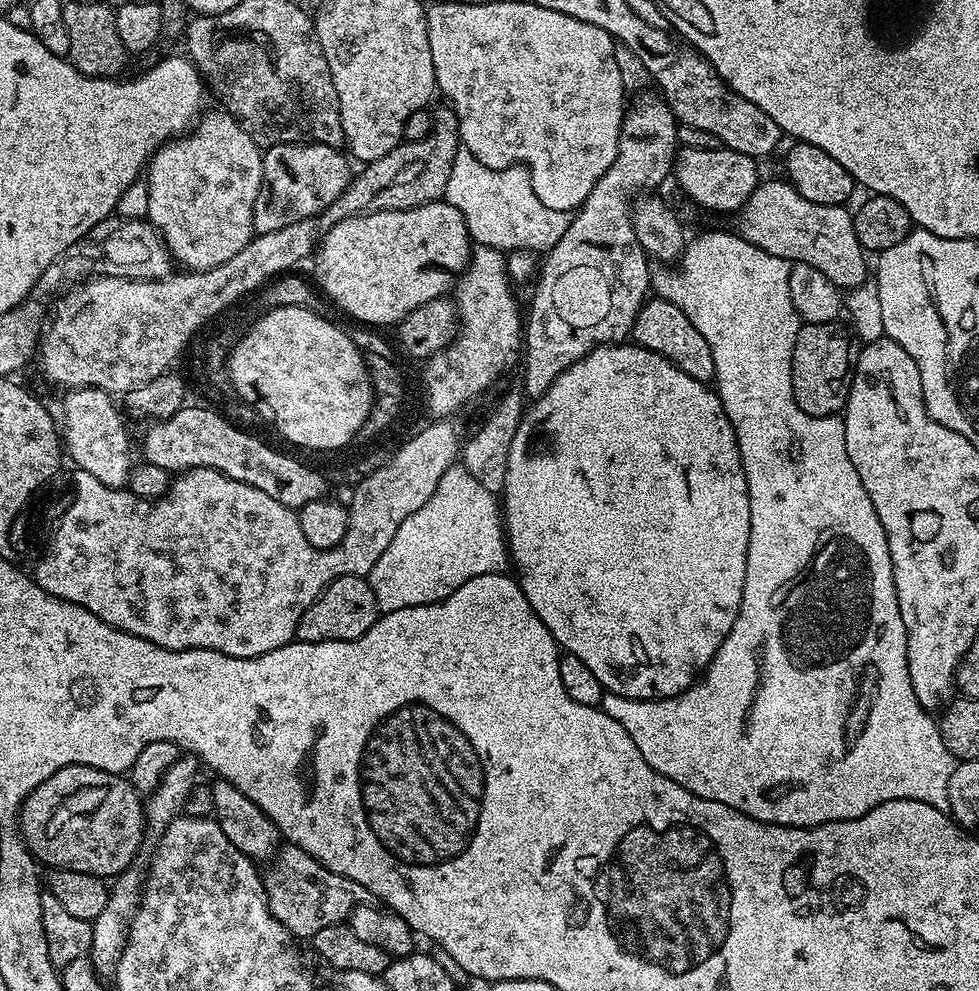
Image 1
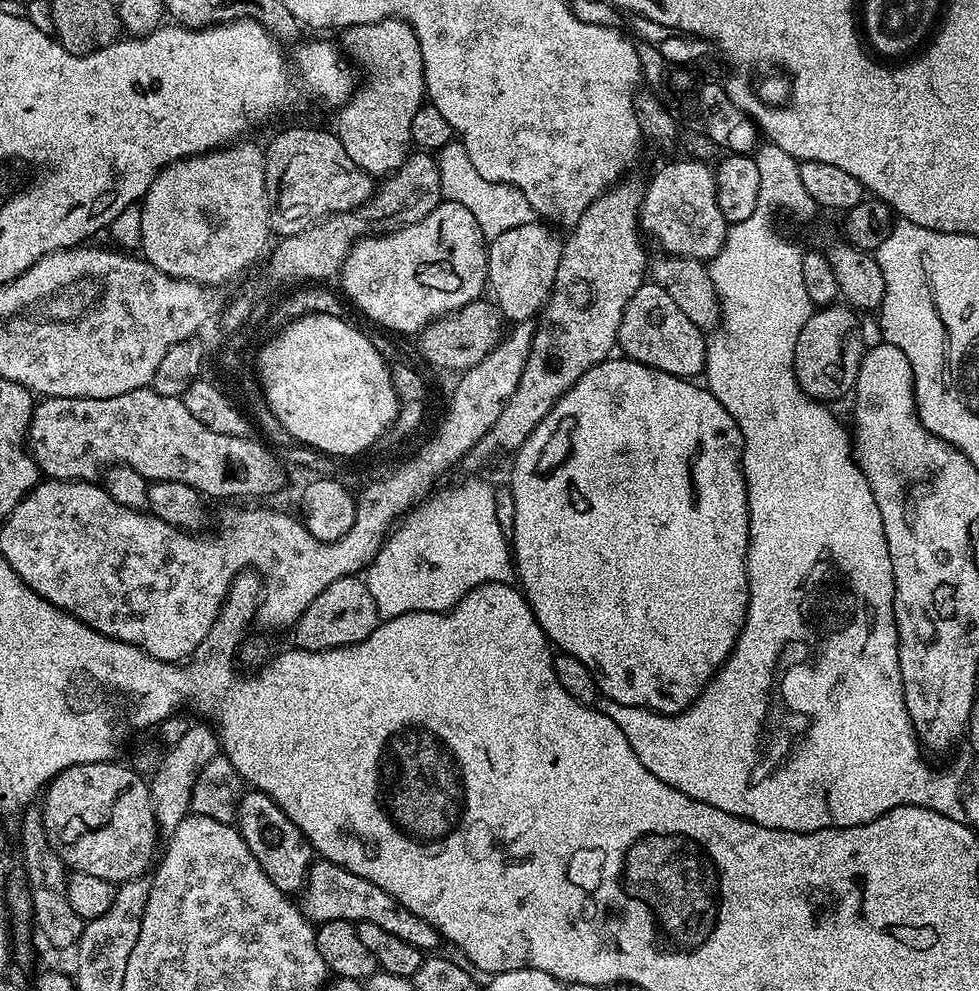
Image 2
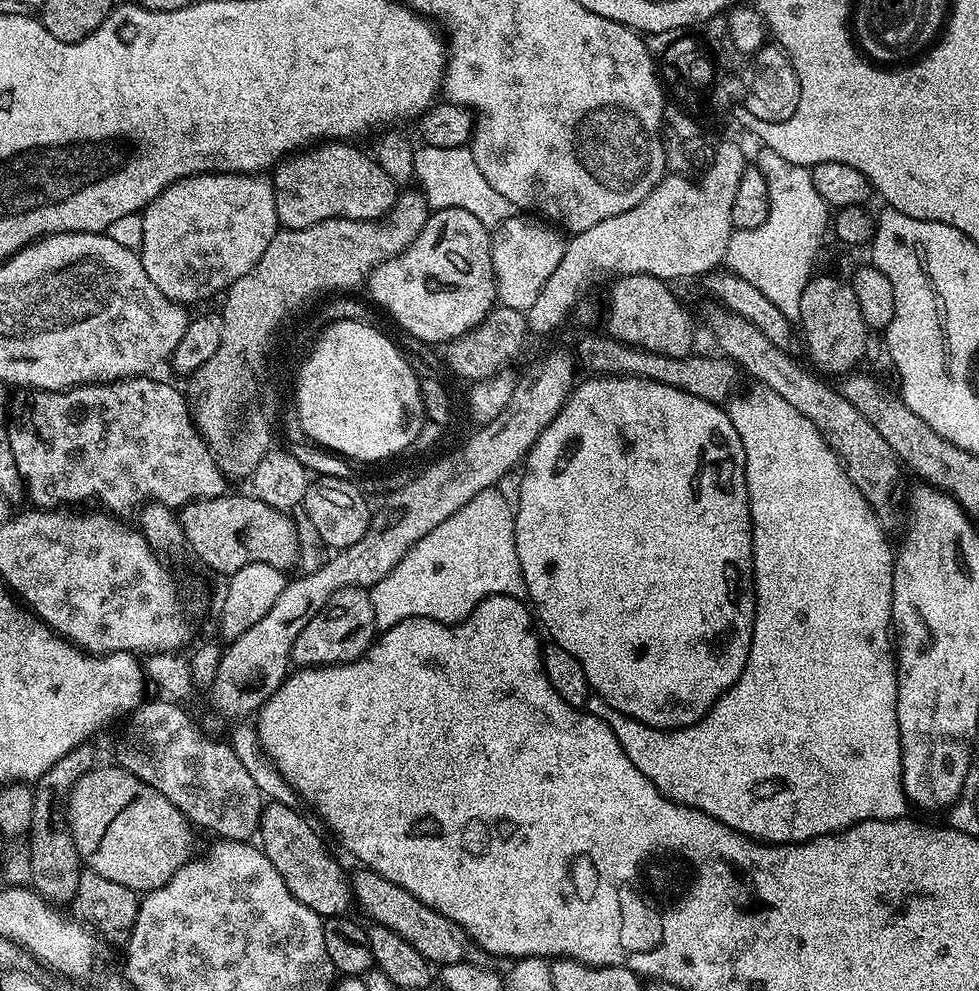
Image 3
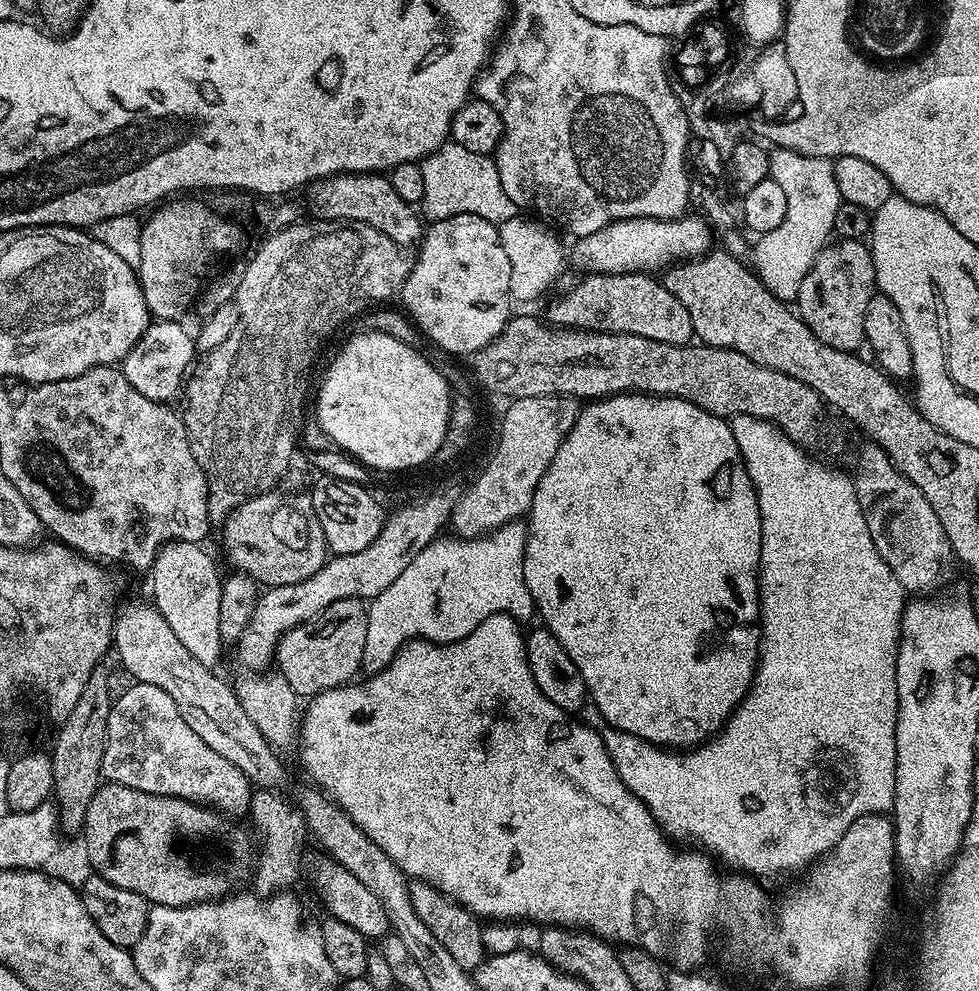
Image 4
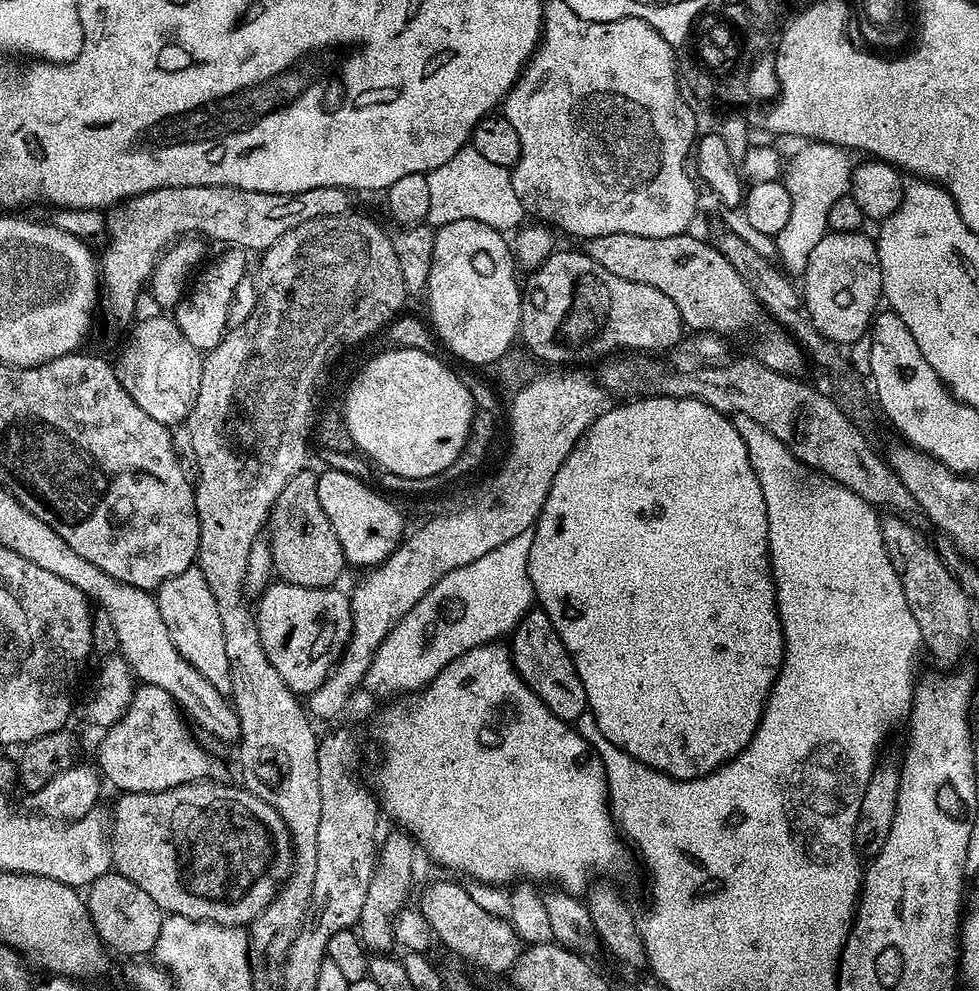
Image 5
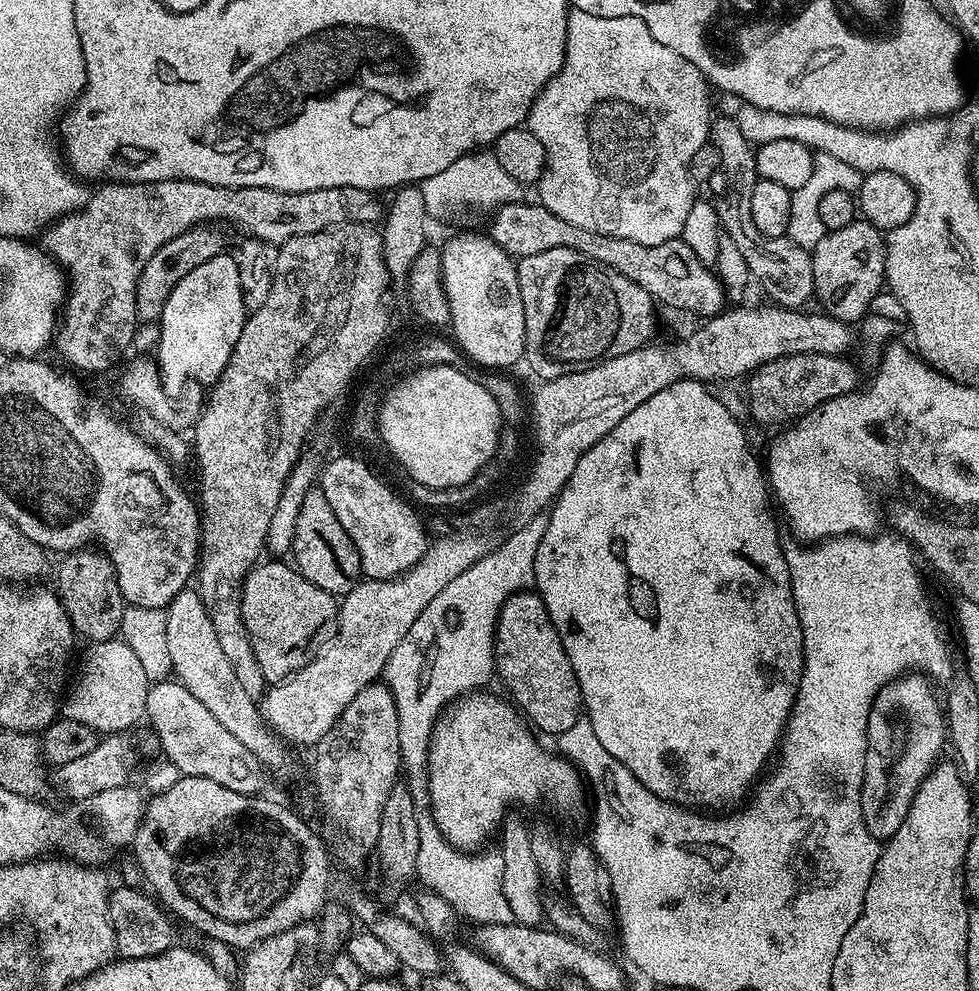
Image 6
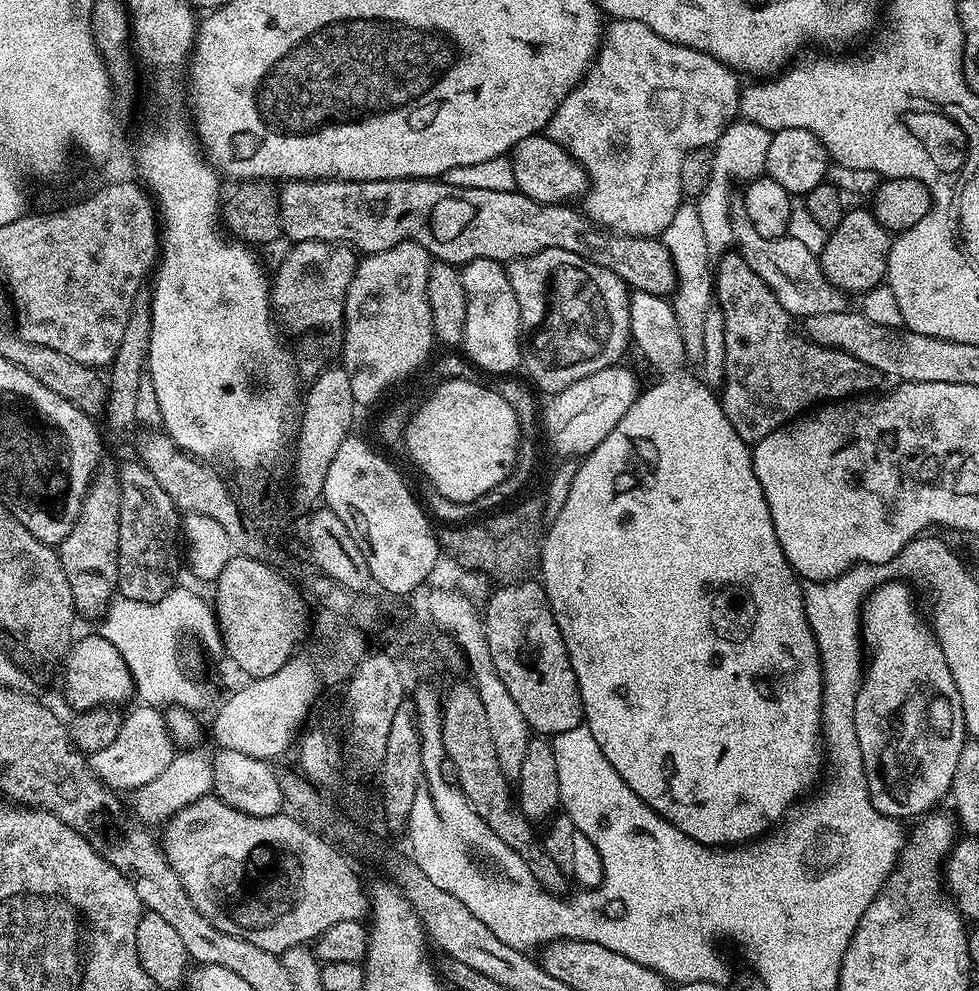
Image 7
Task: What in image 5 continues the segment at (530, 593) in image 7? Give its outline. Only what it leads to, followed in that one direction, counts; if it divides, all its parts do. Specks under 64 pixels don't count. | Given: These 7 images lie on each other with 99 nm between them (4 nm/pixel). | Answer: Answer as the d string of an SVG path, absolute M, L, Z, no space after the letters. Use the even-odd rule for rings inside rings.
M530 610L512 629L511 640L512 666L522 682L526 682L530 690L534 690L534 694L559 720L579 721L582 713L588 711L586 690L582 686L582 678L578 678L578 670L562 638L558 638L558 630L554 630L554 622L550 622L550 618L542 610Z

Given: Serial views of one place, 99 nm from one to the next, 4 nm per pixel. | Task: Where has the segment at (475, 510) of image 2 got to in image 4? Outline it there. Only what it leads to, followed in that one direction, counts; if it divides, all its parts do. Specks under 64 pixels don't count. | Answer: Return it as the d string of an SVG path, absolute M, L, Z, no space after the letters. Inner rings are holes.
M523 523L503 524L496 531L473 540L451 538L432 540L416 557L378 594L367 601L368 621L366 622L366 650L362 654L363 671L371 674L380 672L396 657L396 651L409 640L430 640L433 644L449 644L466 638L474 626L486 622L499 612L515 616L517 621L524 622L528 615L533 615L532 595L526 586L524 577L524 547L528 541L528 530Z

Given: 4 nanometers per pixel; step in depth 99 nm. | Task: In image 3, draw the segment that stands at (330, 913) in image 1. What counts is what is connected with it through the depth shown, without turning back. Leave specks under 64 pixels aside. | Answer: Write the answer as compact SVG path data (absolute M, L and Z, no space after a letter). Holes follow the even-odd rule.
M360 866L357 869L350 876L352 899L355 907L360 907L372 924L386 926L394 930L394 934L406 938L406 942L410 942L410 946L414 946L414 950L418 950L418 954L425 956L433 966L453 964L469 955L470 941L458 922L452 922L438 910L426 906L426 902L414 898L410 890L382 878L369 868Z

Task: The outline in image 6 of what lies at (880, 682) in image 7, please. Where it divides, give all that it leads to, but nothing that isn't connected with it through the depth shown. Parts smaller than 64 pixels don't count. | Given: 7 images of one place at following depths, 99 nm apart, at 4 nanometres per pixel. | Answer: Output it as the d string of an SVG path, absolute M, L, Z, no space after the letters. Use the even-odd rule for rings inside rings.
M924 674L899 676L882 686L870 706L860 801L866 828L881 842L887 841L890 835L888 791L891 788L915 790L941 759L940 751L946 748L946 712L941 697L939 700L932 693L927 679Z

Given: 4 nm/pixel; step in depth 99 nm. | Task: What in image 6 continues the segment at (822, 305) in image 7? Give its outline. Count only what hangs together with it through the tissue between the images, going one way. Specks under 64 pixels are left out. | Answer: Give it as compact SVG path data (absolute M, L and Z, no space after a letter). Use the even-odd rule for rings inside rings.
M717 115L712 121L710 143L721 155L720 173L724 176L726 190L715 201L717 217L723 235L733 240L738 251L746 260L751 279L764 287L773 305L782 308L803 309L804 304L814 296L814 270L810 252L796 245L788 236L770 238L758 231L754 226L754 218L750 218L750 201L754 195L754 186L758 179L756 174L756 153L736 125L731 115Z

